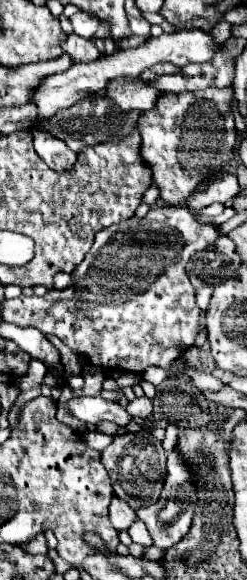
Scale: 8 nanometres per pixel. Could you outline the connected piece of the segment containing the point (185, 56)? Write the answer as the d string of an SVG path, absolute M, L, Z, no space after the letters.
M179 30L175 34L163 34L159 38L149 38L145 44L137 48L117 50L111 56L99 56L95 62L87 62L87 64L73 64L63 74L53 74L43 78L41 84L35 88L31 102L35 104L39 118L49 118L49 116L55 116L59 110L71 108L81 98L99 92L115 78L121 78L121 76L137 78L143 70L147 70L149 66L155 66L157 62L171 62L179 68L189 62L199 62L199 64L209 62L209 58L213 58L217 50L219 46L213 44L211 32L205 32L205 30Z

